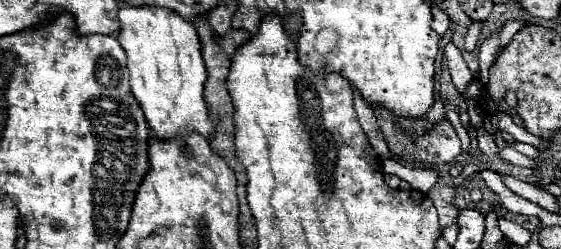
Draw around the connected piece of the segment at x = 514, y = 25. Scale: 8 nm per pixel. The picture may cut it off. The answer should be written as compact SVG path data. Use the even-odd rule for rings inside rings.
M507 20L505 24L503 24L503 28L501 28L501 32L499 32L499 36L501 36L501 46L507 46L509 42L511 42L511 38L523 28L523 26L527 26L527 22L525 20Z

